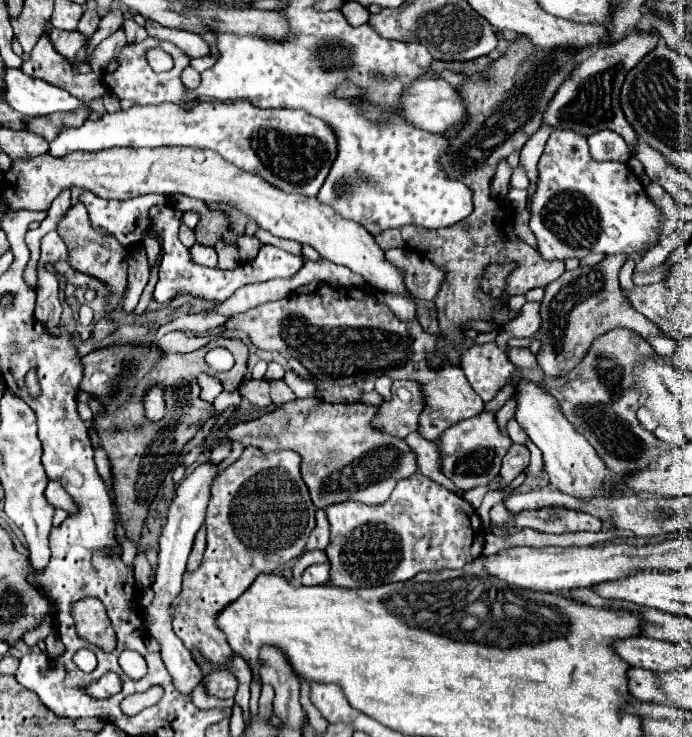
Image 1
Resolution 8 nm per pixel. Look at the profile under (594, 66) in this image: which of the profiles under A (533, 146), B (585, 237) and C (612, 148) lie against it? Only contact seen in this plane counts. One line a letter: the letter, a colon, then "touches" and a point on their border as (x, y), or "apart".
A: touches (548, 125)
B: touches (571, 130)
C: touches (615, 132)

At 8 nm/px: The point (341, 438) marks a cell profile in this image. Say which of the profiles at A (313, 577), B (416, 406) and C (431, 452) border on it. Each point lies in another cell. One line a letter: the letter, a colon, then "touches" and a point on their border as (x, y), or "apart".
A: apart
B: touches (383, 429)
C: touches (413, 452)

